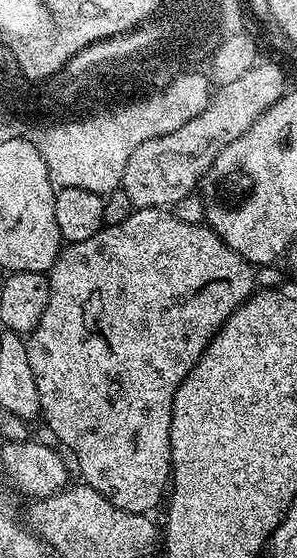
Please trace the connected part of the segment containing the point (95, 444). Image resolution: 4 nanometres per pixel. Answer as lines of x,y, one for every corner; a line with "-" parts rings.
137,208
125,222
101,229
85,242
67,244
60,251
49,273
49,306
41,314
41,322
26,337
30,369
36,378
40,395
42,423
57,434
60,445
75,455
75,464
83,475
82,483
103,495
121,510
137,513
154,513
155,507
164,503
171,484
171,415
177,386
193,370
193,366
205,354
209,342
219,332
219,327
253,295
257,288
256,269
237,254
206,223
181,222
174,211
166,208

